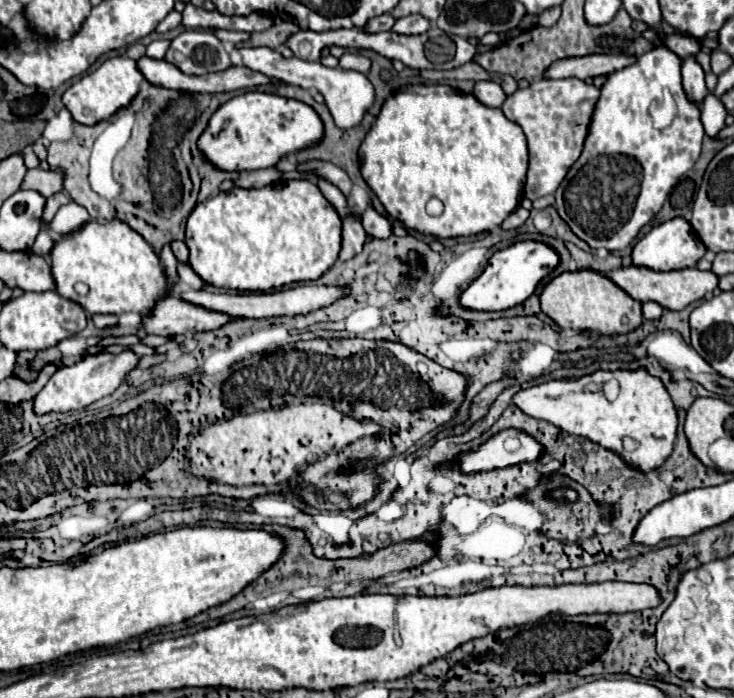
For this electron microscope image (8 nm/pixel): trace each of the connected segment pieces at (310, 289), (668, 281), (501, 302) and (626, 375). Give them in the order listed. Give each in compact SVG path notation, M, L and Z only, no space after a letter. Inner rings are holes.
M298 285L286 291L268 291L268 293L208 293L208 291L180 291L178 297L182 301L188 301L192 305L204 307L208 311L218 311L228 317L272 317L272 315L298 315L298 313L310 313L314 309L320 309L324 305L330 305L332 301L340 299L346 293L346 289L340 287L318 287L318 285Z
M620 267L616 271L606 273L618 287L622 287L632 299L644 303L644 301L656 301L664 309L670 311L682 311L694 301L704 299L708 293L712 293L718 287L718 277L712 271L698 271L698 269L680 269L680 271L652 271L646 267Z
M518 241L506 249L496 251L486 269L464 289L460 305L472 311L502 311L526 301L536 285L558 265L558 255L552 247L538 241Z
M644 367L632 371L594 371L580 379L552 379L528 389L520 389L512 397L512 403L530 417L544 419L562 431L586 437L620 453L626 463L642 471L660 467L660 463L664 463L664 459L672 453L676 439L678 417L672 399L662 381L650 375ZM610 379L618 379L620 383L620 393L614 401L608 401L602 391L592 391L592 385L602 385Z

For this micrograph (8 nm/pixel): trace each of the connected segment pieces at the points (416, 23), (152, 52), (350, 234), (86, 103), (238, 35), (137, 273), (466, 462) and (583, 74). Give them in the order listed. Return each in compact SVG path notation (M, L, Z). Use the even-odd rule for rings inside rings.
M408 15L408 17L398 19L396 25L392 27L392 31L400 33L400 35L420 35L420 33L426 33L430 27L432 27L432 23L426 17Z
M158 39L158 41L152 41L152 43L148 45L146 53L148 53L148 57L154 57L154 59L162 59L162 57L166 55L168 47L170 47L170 41L168 41L168 39Z
M344 219L344 231L342 231L342 251L340 261L348 261L356 257L366 243L366 231L360 221L356 219Z
M126 55L112 57L112 59L106 59L96 71L86 73L74 85L70 85L62 95L62 103L66 105L66 109L70 111L74 121L92 127L92 125L112 117L118 109L126 107L132 101L132 97L138 93L142 81L144 81L144 77L136 69L136 63L130 57L126 57Z
M214 29L213 32L220 40L230 42L234 45L240 42L245 42L248 40L248 38L250 38L250 34L246 32L238 32L222 29Z
M88 221L78 231L62 235L52 251L52 277L56 283L56 291L76 301L88 313L126 313L136 311L146 315L158 299L166 295L166 277L162 273L160 257L154 249L130 229L124 221ZM76 283L84 283L88 287L86 295L76 291Z
M512 427L512 429L498 431L496 435L492 435L482 445L478 445L478 447L474 447L470 451L464 451L464 453L456 455L454 459L444 461L444 463L440 463L436 467L446 467L446 469L456 467L464 475L476 475L476 473L488 473L488 471L494 471L494 469L506 469L506 467L520 465L520 463L534 463L536 459L540 459L544 455L544 451L546 451L544 445L540 441L536 441L530 433Z
M586 55L580 59L562 59L560 63L554 63L548 69L548 75L544 75L544 77L592 79L598 75L610 75L614 71L620 71L636 61L638 61L638 57L634 57L634 55Z

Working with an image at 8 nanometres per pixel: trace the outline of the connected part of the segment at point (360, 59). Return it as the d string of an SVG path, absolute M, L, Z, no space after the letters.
M344 53L340 57L340 67L342 69L352 69L352 71L360 71L360 73L368 73L372 67L372 61L362 55L362 53Z

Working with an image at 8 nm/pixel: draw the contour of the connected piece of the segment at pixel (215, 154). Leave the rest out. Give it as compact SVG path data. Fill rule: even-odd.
M246 91L220 105L220 109L210 117L208 127L202 131L198 139L198 151L210 165L214 165L220 171L256 171L276 165L288 153L300 151L304 147L312 147L312 143L320 141L322 131L324 131L322 121L310 105L272 93Z

